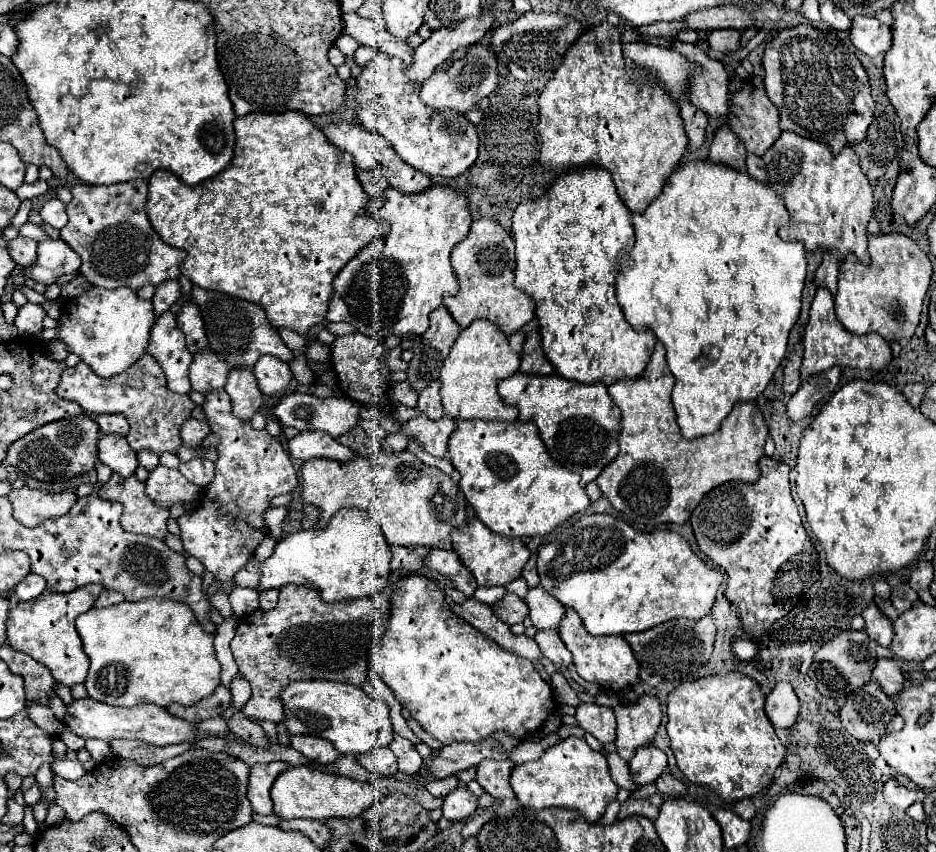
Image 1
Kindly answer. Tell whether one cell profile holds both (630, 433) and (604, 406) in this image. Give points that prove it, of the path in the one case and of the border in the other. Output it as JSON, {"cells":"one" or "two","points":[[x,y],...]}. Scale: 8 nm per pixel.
{"cells":"two","points":[[596,481],[603,468],[608,466],[619,453],[618,439],[622,428],[622,412],[611,398],[608,387]]}

